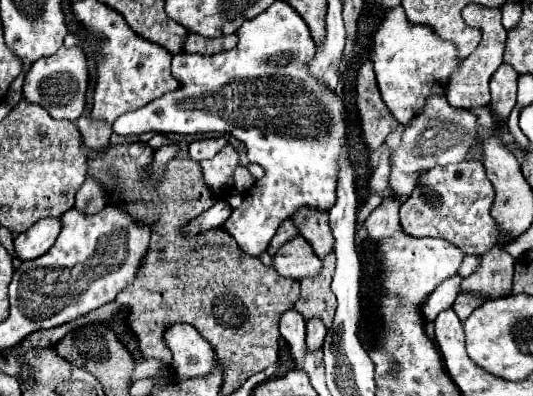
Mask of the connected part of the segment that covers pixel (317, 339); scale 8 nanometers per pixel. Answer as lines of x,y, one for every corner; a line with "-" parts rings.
316,319
308,321
306,323
306,347
308,347
308,351
322,349
324,335
326,335
326,327
320,321
316,321

